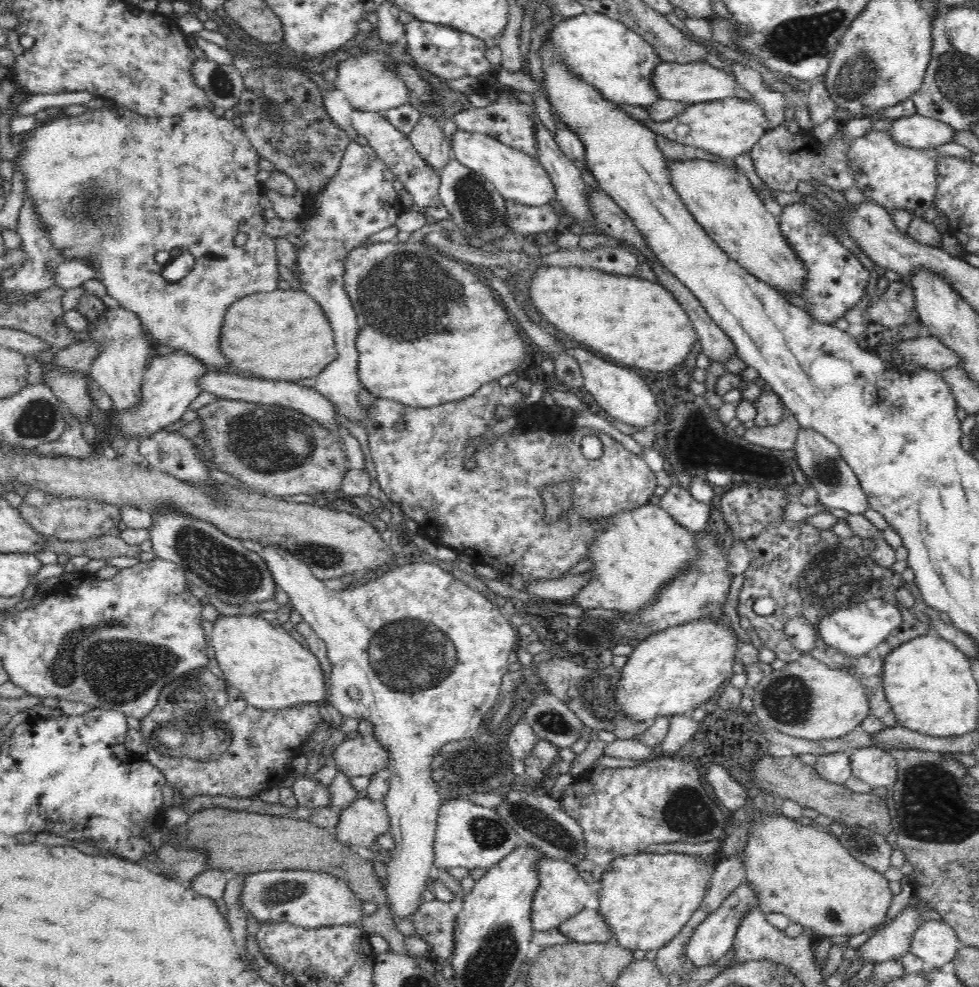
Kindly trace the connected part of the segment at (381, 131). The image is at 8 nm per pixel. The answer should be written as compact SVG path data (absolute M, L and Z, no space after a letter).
M353 110L350 114L350 125L358 131L360 136L367 139L378 156L389 166L394 173L395 179L402 182L404 188L412 194L415 200L414 208L425 214L432 221L439 221L450 218L449 210L442 204L439 195L441 183L440 172L436 172L412 146L408 135L402 134L392 126L382 113L374 113L360 110Z

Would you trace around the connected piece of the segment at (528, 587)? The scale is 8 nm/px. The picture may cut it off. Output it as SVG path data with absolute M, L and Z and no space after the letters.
M587 573L567 574L558 580L539 580L538 582L525 582L524 590L533 598L540 596L554 602L569 601L572 595L580 592L590 582Z

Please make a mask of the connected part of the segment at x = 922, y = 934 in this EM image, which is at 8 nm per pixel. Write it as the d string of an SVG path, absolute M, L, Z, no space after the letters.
M928 920L912 936L909 952L921 958L926 967L940 968L952 962L959 943L954 928L938 920Z

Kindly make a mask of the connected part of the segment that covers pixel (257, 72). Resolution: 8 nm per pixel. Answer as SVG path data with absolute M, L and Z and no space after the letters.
M272 65L256 67L244 76L244 92L236 111L243 122L240 127L256 152L274 164L277 170L292 178L305 200L316 198L324 192L325 186L340 168L344 152L351 140L345 130L332 122L325 110L321 90L316 88L312 80L308 80L300 72L288 72L286 68L274 68Z

